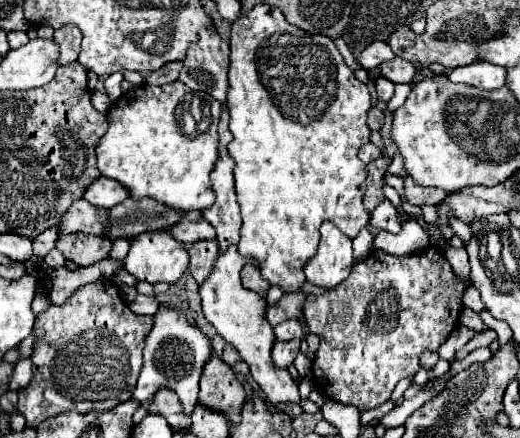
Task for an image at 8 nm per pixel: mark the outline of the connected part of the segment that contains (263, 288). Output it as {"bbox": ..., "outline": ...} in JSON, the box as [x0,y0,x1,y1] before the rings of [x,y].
{"bbox":[241,263,269,297],"outline":[[[249,263],[241,269],[241,281],[243,281],[243,287],[245,287],[245,289],[255,291],[255,293],[259,293],[261,297],[265,297],[267,291],[269,291],[269,283],[265,283],[265,279],[261,279],[259,271],[257,271],[253,265],[249,265]]]}

